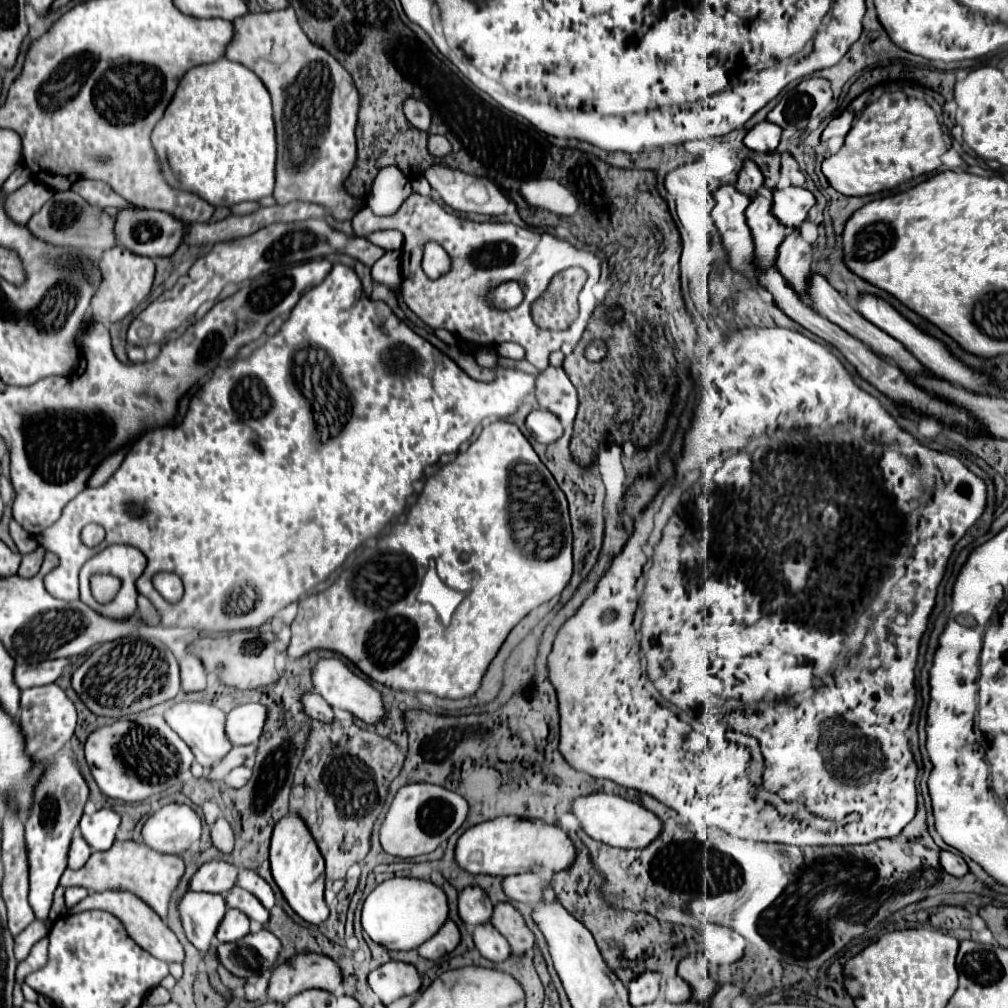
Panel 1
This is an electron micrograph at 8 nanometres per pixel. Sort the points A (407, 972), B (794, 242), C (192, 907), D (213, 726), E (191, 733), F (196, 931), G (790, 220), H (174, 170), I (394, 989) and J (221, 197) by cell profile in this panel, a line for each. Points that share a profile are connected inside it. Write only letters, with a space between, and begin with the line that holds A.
A I
B
C F
D E
G
H J

